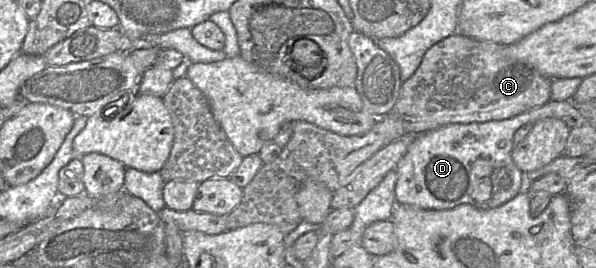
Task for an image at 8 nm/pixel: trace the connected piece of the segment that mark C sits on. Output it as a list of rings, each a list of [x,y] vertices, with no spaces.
[[[455,33],[426,51],[415,73],[402,83],[392,112],[402,118],[406,136],[451,124],[505,120],[547,103],[551,82],[515,59],[514,44],[477,41]]]

